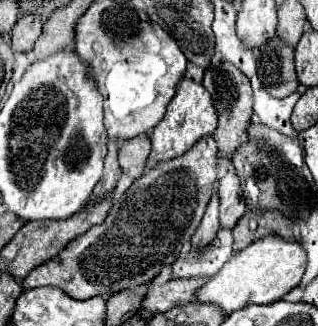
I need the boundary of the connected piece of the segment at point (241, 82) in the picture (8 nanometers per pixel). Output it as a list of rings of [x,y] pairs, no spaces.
[[[216,61],[204,71],[202,85],[210,91],[214,109],[218,113],[218,129],[214,131],[214,141],[218,145],[220,159],[222,157],[232,159],[232,153],[236,153],[236,147],[240,147],[240,145],[244,145],[244,141],[248,141],[248,125],[252,123],[252,103],[254,103],[250,81],[234,65]]]

